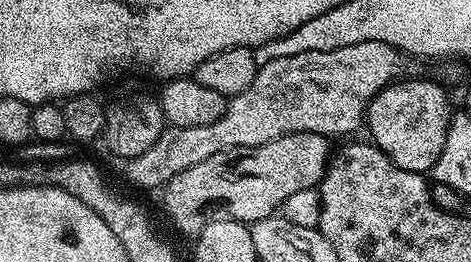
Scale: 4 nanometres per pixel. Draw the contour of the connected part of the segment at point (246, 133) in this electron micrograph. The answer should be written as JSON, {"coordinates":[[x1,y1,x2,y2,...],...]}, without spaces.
{"coordinates":[[360,42,359,44,351,44,350,46,335,48,327,52,299,52,295,56,283,56,279,60,271,60,267,64,263,64,259,67,255,80,251,80,251,84,247,89,232,95,232,97,228,99,225,114,217,120,215,124,196,126,195,128,166,129,165,133,159,136,159,140,155,140,155,144,153,144,147,152,143,152,139,156,128,159,126,166,129,167,126,168,125,174,137,186,158,186,158,188,161,188,168,184,175,176,179,176,179,172,187,172,187,168,195,168,195,164,207,160,207,156,215,156,215,152,223,152,231,148,251,148,259,144,267,144,271,140,279,140,288,134,323,134,326,136,334,136,333,134,349,134,345,136,356,135,353,133,355,133,360,126,362,129,363,123,367,118,369,104,373,101,373,97,376,96,384,86,390,86,393,82,404,79,407,74,405,69,407,69,409,65,411,65,411,62,406,55,395,49,395,47,388,46,382,42]]}

